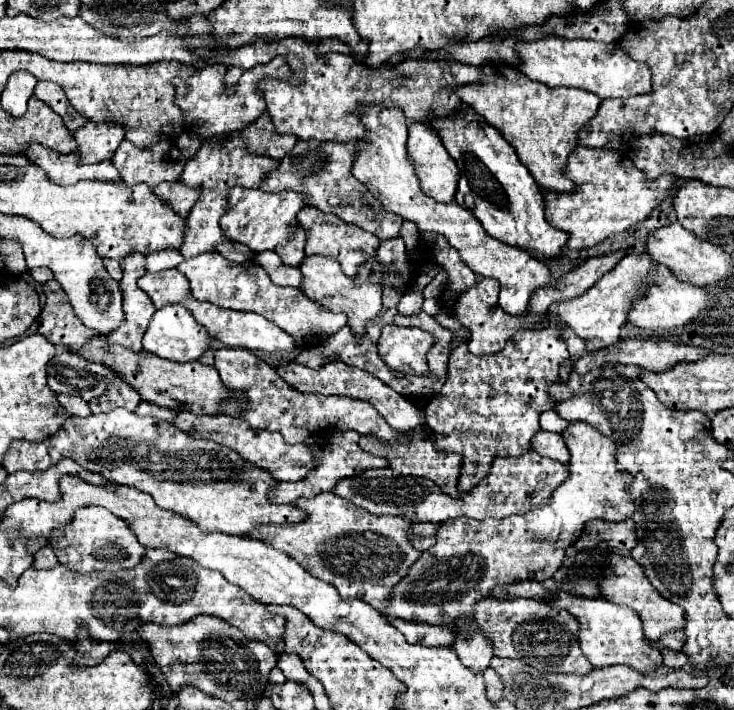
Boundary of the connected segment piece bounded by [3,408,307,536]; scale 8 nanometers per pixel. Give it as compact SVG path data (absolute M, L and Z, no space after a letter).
M125 408L89 418L73 416L53 438L39 444L13 442L9 454L5 454L3 468L7 472L47 470L65 456L105 474L111 482L151 494L157 506L191 518L207 532L249 536L251 530L263 524L299 524L307 518L299 508L271 502L269 492L279 480L269 470L261 470L227 446L193 438L165 420L141 418Z

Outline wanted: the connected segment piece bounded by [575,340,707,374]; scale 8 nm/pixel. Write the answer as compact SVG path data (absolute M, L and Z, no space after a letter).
M619 340L617 344L603 348L593 354L585 354L577 360L575 370L585 374L591 368L599 366L599 362L617 362L617 364L635 364L639 368L657 372L667 370L669 366L683 360L703 358L707 350L685 344L671 342L645 342L645 340Z

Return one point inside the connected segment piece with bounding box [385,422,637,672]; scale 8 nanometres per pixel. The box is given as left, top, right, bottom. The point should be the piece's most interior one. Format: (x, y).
(469, 558)

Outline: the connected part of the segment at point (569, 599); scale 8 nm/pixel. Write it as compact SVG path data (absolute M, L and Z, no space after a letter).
M561 590L557 592L557 598L553 600L553 604L559 608L565 608L569 614L577 616L577 620L581 624L579 646L595 668L625 664L625 666L641 670L643 674L649 674L663 664L661 652L655 646L651 646L651 642L645 638L641 620L637 618L637 614L633 610L611 604L605 598L599 598L599 600L577 598L577 596L571 596Z

